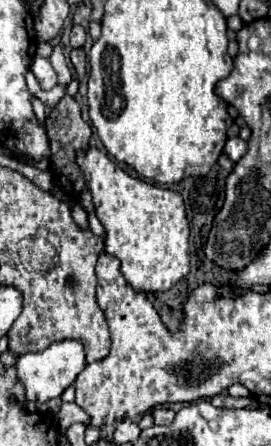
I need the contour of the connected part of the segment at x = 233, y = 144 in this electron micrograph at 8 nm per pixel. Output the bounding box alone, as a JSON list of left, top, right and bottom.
[224,138,246,162]

